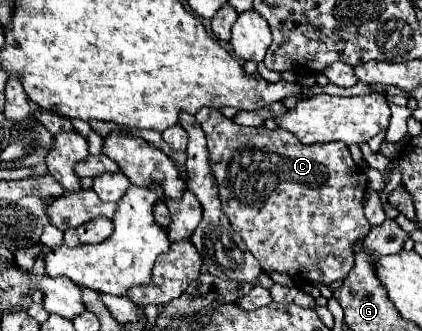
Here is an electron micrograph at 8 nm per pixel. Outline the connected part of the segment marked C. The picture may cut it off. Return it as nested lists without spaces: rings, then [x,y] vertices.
[[[202,108],[196,114],[196,120],[206,132],[210,166],[218,184],[222,212],[228,216],[232,228],[242,236],[260,266],[268,274],[284,272],[322,284],[346,278],[354,266],[354,244],[364,240],[372,228],[364,216],[366,174],[354,164],[348,146],[344,142],[302,146],[302,142],[298,142],[298,138],[288,130],[238,126],[220,110]]]

